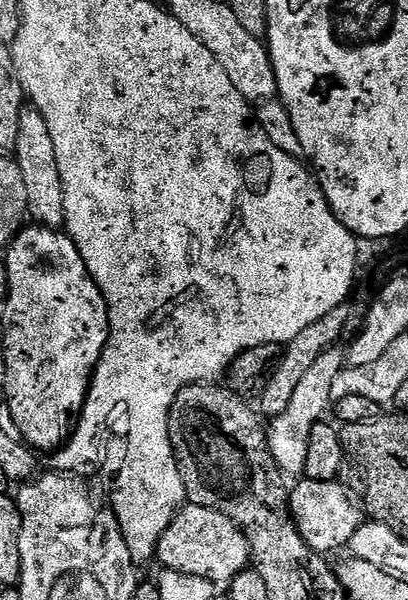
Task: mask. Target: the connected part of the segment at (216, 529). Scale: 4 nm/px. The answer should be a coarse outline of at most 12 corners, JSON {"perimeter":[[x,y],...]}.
{"perimeter":[[182,506],[159,540],[164,569],[232,582],[251,562],[218,510]]}

